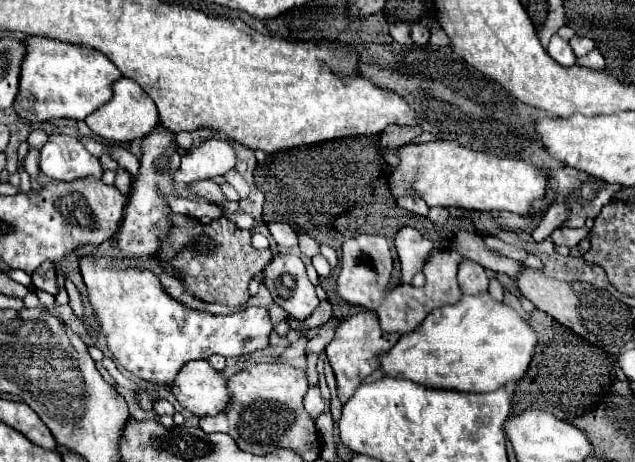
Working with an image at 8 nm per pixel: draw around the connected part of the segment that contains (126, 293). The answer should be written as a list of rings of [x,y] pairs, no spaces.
[[[83,255],[79,267],[109,351],[127,371],[145,381],[169,387],[179,369],[189,361],[211,355],[239,357],[269,345],[273,325],[265,307],[211,315],[187,309],[171,299],[159,279],[147,269],[121,267],[119,263],[111,263],[107,255]]]

